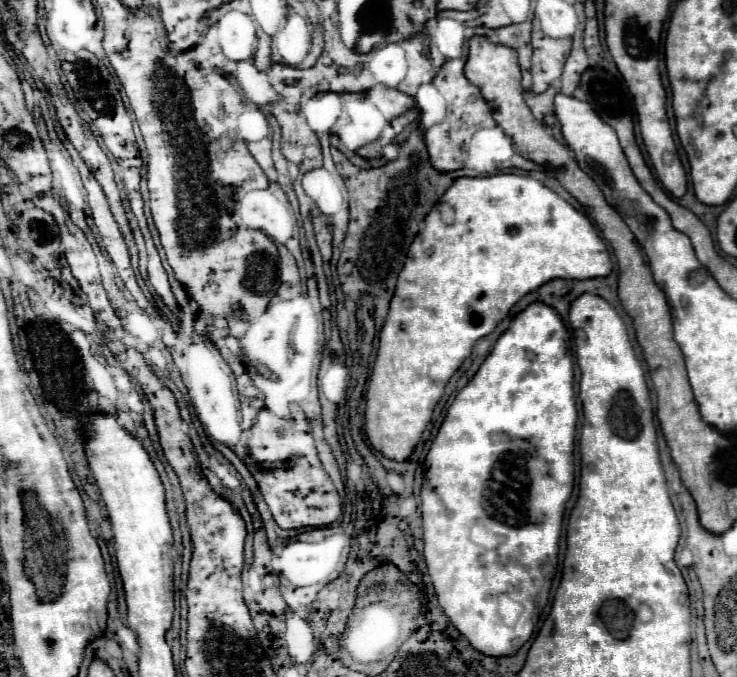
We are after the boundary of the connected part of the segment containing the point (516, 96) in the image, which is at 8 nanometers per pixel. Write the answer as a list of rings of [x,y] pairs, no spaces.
[[[472,36],[470,54],[468,54],[464,72],[466,72],[466,78],[482,90],[482,96],[486,98],[496,124],[508,136],[512,136],[514,144],[518,146],[518,152],[524,158],[538,162],[538,148],[548,148],[548,150],[542,150],[544,152],[542,160],[546,160],[552,168],[564,168],[568,164],[570,156],[568,154],[564,156],[564,148],[560,148],[560,142],[550,136],[550,128],[546,128],[544,124],[538,124],[524,102],[522,74],[520,74],[520,66],[518,66],[518,56],[512,48],[496,46],[492,42],[488,42],[488,38],[484,38],[484,36]]]

